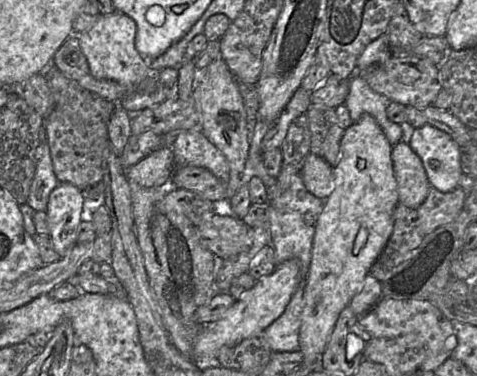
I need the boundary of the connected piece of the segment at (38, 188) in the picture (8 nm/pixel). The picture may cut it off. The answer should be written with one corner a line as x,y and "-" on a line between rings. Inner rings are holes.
44,133
44,140
40,143
40,145
36,149
35,160
36,160
36,171
34,178
32,180
29,197
26,203
30,207
32,207
35,211
45,211
47,208
49,194
59,184
53,171
50,150
46,141
45,133

